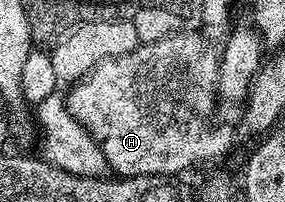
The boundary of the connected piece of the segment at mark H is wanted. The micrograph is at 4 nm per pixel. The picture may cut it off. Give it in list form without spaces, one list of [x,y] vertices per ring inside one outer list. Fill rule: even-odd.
[[[198,30],[182,31],[152,43],[145,43],[133,48],[129,53],[121,53],[121,57],[113,57],[109,61],[101,61],[84,79],[79,80],[66,92],[65,98],[69,113],[91,135],[93,141],[105,155],[108,168],[119,177],[141,177],[142,175],[165,175],[168,177],[182,176],[182,171],[195,167],[198,163],[209,163],[221,155],[227,155],[235,147],[235,131],[231,127],[218,127],[215,124],[215,103],[217,104],[217,84],[219,82],[220,52]]]

